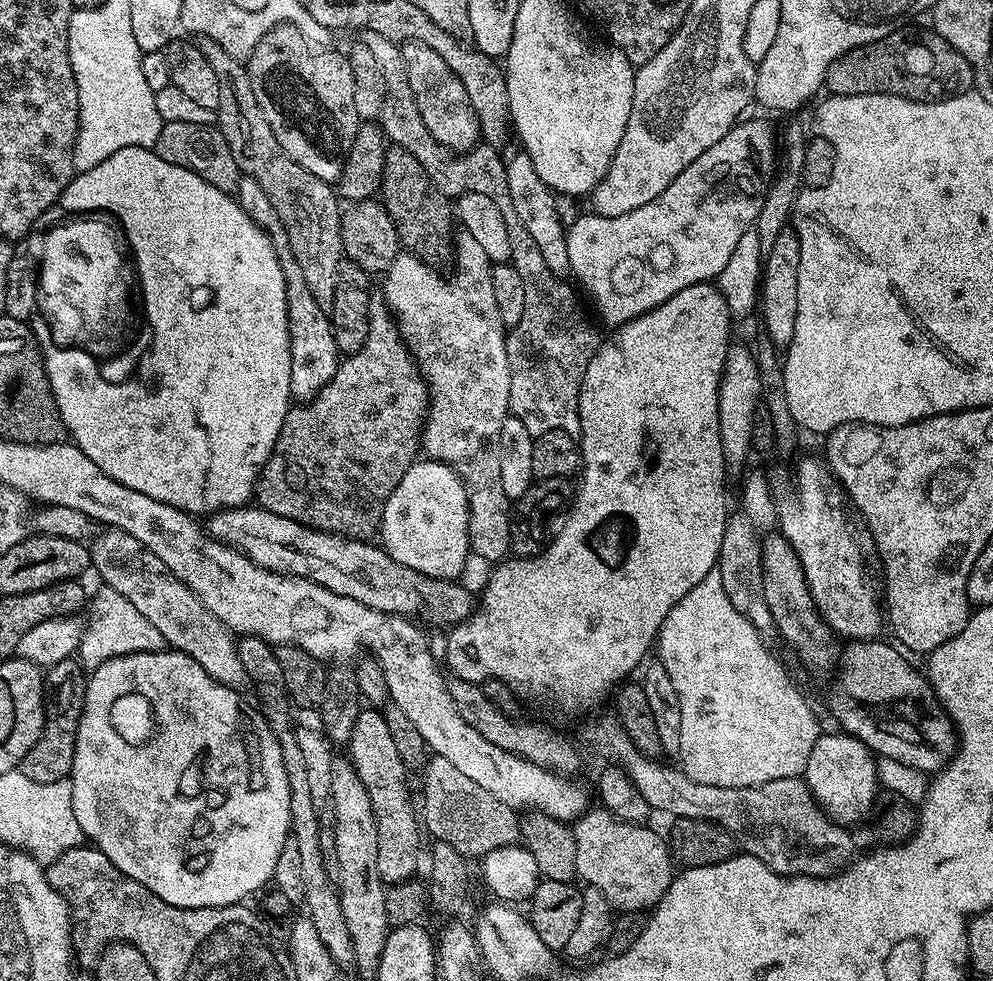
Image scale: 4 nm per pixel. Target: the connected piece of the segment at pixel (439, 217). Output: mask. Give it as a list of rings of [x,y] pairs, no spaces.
[[[389,147],[379,195],[400,235],[400,243],[425,264],[441,266],[454,256],[454,204],[430,178],[430,174],[405,148]]]

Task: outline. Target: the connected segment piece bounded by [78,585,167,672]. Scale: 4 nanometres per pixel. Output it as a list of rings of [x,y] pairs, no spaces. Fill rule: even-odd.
[[[103,585],[97,592],[96,598],[91,599],[90,608],[92,604],[93,616],[88,620],[88,625],[85,627],[82,642],[80,643],[80,650],[78,658],[87,671],[92,671],[102,664],[102,662],[109,661],[110,658],[128,656],[130,653],[140,652],[160,652],[163,651],[167,644],[162,634],[150,623],[148,618],[143,617],[141,613],[122,594],[109,587]]]

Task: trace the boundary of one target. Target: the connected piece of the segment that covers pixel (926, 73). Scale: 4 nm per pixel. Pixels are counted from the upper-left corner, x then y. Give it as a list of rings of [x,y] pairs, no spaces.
[[[905,26],[896,32],[886,34],[886,38],[878,38],[874,42],[870,42],[866,46],[858,46],[854,50],[850,50],[846,54],[842,54],[842,58],[838,58],[830,66],[830,70],[824,75],[824,88],[833,96],[853,96],[854,94],[890,94],[891,96],[906,96],[909,98],[923,98],[924,100],[949,100],[951,96],[961,96],[964,92],[973,91],[972,83],[972,67],[970,62],[966,62],[966,58],[962,58],[962,54],[958,54],[958,50],[954,50],[936,31],[920,31],[915,26]]]

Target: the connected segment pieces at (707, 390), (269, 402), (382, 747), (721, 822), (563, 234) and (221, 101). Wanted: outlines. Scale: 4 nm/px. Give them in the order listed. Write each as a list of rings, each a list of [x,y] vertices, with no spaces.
[[[712,282],[695,284],[686,286],[686,290],[674,294],[674,298],[634,318],[629,324],[619,325],[613,331],[616,333],[605,344],[603,341],[597,347],[594,358],[590,358],[590,366],[586,366],[586,378],[580,387],[580,488],[578,484],[556,541],[553,544],[551,541],[546,550],[537,555],[508,558],[497,563],[490,574],[490,582],[479,597],[478,607],[467,620],[449,631],[452,633],[448,636],[444,656],[448,659],[447,671],[452,671],[451,675],[455,679],[475,684],[486,680],[504,680],[511,684],[514,691],[525,697],[541,696],[564,708],[592,708],[599,700],[604,700],[607,696],[609,699],[613,689],[627,681],[631,677],[628,675],[645,663],[644,655],[651,648],[653,651],[666,614],[670,614],[670,610],[678,606],[678,602],[682,602],[682,598],[686,598],[686,594],[690,594],[690,590],[694,590],[694,586],[706,578],[706,574],[714,571],[720,558],[722,534],[726,534],[730,507],[728,508],[728,492],[724,489],[726,465],[722,454],[722,434],[718,428],[718,392],[728,350],[734,340],[732,323],[734,317],[728,308],[728,299],[721,294],[717,285]]]
[[[123,148],[110,154],[110,158],[106,158],[98,166],[85,172],[77,171],[60,196],[58,204],[59,207],[64,207],[68,214],[111,214],[115,217],[119,227],[126,230],[128,247],[134,253],[134,271],[139,283],[148,291],[153,307],[158,309],[154,322],[154,350],[142,361],[142,370],[138,370],[135,378],[130,378],[125,384],[114,386],[103,380],[100,375],[94,374],[94,365],[81,352],[74,352],[74,356],[52,358],[52,372],[46,370],[46,374],[71,443],[82,449],[86,458],[90,458],[90,462],[98,466],[98,470],[114,478],[114,482],[130,486],[130,490],[138,490],[193,517],[204,518],[211,513],[221,512],[223,508],[247,505],[253,499],[256,481],[260,479],[260,472],[276,445],[292,400],[286,278],[282,278],[282,266],[278,262],[278,254],[270,242],[268,233],[252,221],[246,210],[242,210],[235,195],[210,186],[210,182],[198,178],[198,174],[182,166],[162,162],[162,158],[158,158],[158,154],[152,148]]]
[[[368,706],[358,714],[346,751],[370,794],[378,826],[378,874],[385,885],[391,886],[417,875],[422,824],[418,819],[417,807],[415,810],[411,798],[408,797],[408,780],[404,777],[406,765],[394,747],[393,725],[388,725],[388,720],[382,713],[384,712]]]
[[[609,714],[593,724],[584,728],[584,736],[588,744],[600,756],[605,756],[609,765],[620,768],[638,786],[638,794],[646,798],[649,809],[660,812],[669,812],[669,817],[694,818],[695,820],[708,820],[720,828],[726,829],[737,845],[747,855],[758,858],[770,870],[783,876],[835,876],[843,872],[852,863],[857,855],[856,844],[847,827],[837,824],[820,809],[819,802],[808,789],[808,783],[798,776],[794,778],[778,778],[774,782],[766,782],[762,786],[746,786],[745,788],[727,788],[726,786],[706,786],[693,780],[679,767],[671,768],[668,764],[659,764],[659,759],[644,756],[630,742],[626,730],[620,725],[615,715]]]
[[[522,146],[515,147],[509,147],[502,156],[506,182],[510,190],[510,202],[514,202],[514,210],[518,218],[522,218],[522,226],[526,226],[530,238],[534,238],[534,243],[538,245],[538,250],[542,250],[542,258],[546,266],[550,266],[550,270],[556,276],[567,277],[571,273],[572,266],[566,224],[565,221],[560,221],[562,212],[556,207],[557,193],[548,188],[542,182],[542,178],[538,178],[538,170],[534,170],[534,162],[530,162],[528,151]]]
[[[201,39],[199,46],[218,77],[218,106],[214,110],[214,120],[226,138],[226,146],[230,146],[230,154],[234,154],[234,162],[238,162],[243,175],[259,182],[270,198],[278,218],[282,218],[290,250],[294,250],[294,258],[306,277],[310,294],[314,294],[318,306],[331,309],[334,290],[338,286],[338,266],[345,259],[340,229],[342,207],[333,185],[322,178],[314,178],[310,170],[298,166],[298,162],[282,150],[270,122],[266,122],[266,114],[262,114],[262,106],[258,106],[258,98],[254,98],[252,74],[247,67],[226,54],[218,42]]]

